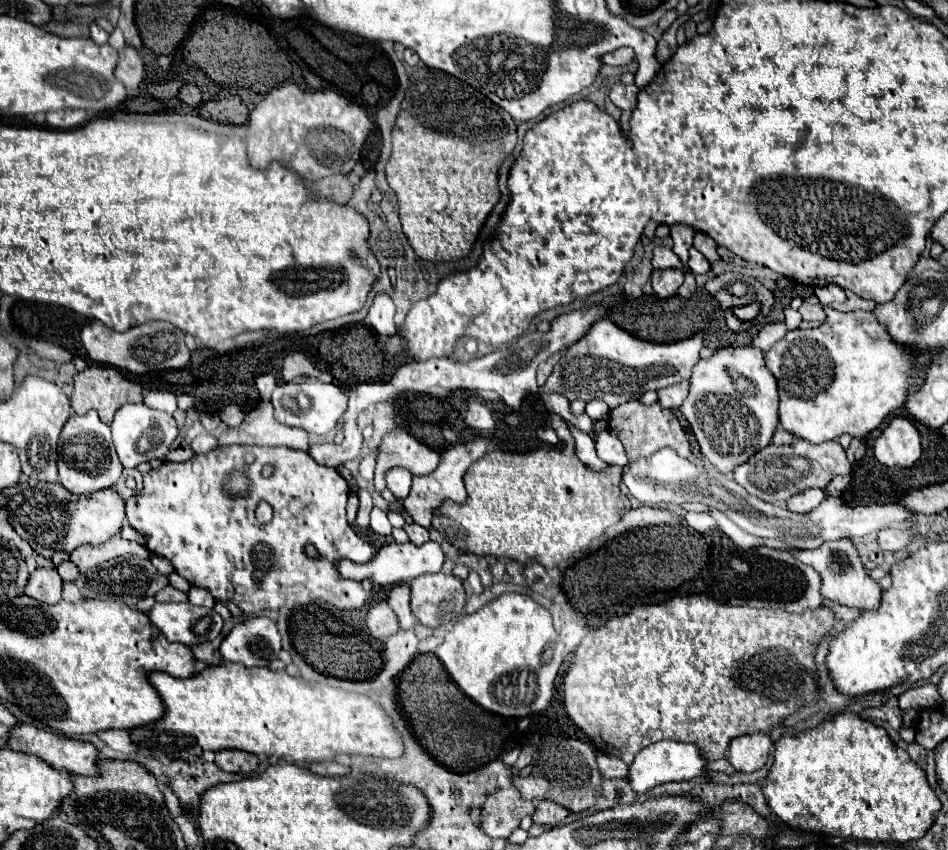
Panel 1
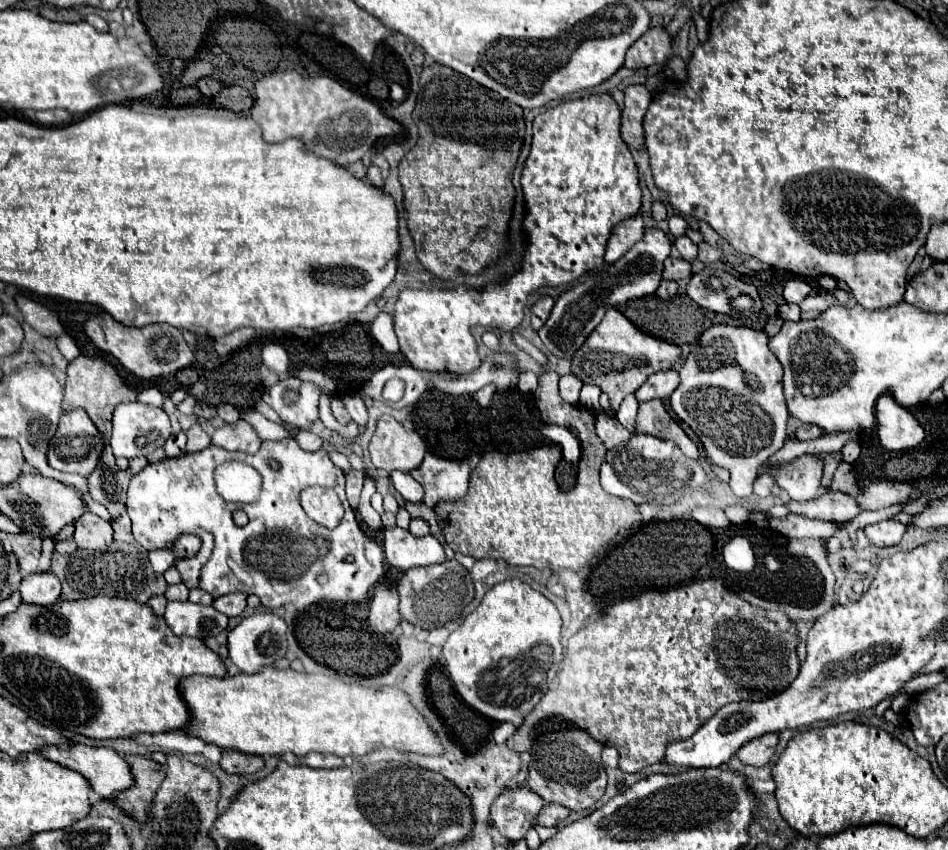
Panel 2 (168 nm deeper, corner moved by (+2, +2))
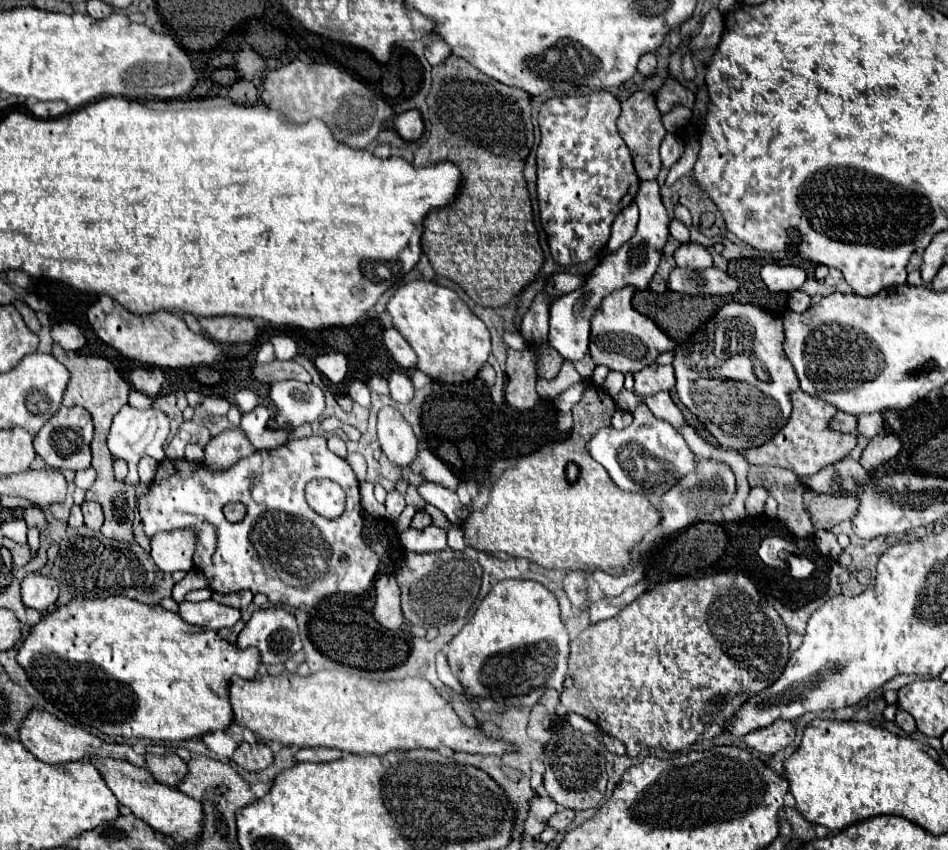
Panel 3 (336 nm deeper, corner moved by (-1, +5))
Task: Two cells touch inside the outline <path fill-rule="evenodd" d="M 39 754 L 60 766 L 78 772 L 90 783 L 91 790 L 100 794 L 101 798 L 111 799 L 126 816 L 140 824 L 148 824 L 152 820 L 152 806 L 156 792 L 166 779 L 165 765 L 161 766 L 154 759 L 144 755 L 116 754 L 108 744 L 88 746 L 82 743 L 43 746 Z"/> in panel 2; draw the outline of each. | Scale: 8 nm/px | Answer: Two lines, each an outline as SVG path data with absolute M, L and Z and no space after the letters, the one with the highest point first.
M73 742L63 745L49 745L39 749L39 754L47 760L56 762L56 764L65 766L65 768L74 770L74 772L84 776L90 783L91 790L96 794L100 794L101 798L111 799L115 792L130 788L134 783L128 763L123 760L122 754L119 752L118 756L112 748L108 748L106 743L103 746L88 746Z
M124 755L123 760L128 763L134 783L130 788L115 792L111 801L132 820L148 824L152 820L156 792L166 779L165 765L144 755Z

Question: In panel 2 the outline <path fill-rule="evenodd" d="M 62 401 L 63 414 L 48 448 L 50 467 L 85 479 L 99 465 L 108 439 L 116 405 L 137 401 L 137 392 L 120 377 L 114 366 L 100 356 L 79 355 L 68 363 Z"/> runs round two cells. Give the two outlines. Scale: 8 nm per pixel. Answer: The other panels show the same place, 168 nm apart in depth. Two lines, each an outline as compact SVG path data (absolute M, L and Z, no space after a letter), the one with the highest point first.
M79 355L75 360L69 361L66 373L63 411L70 412L82 408L100 431L103 431L105 438L109 439L116 405L137 401L137 392L120 377L112 364L100 356Z
M80 408L70 412L63 411L56 434L50 441L48 463L52 469L59 470L61 473L80 475L80 477L87 479L99 465L107 447L108 439L85 410Z

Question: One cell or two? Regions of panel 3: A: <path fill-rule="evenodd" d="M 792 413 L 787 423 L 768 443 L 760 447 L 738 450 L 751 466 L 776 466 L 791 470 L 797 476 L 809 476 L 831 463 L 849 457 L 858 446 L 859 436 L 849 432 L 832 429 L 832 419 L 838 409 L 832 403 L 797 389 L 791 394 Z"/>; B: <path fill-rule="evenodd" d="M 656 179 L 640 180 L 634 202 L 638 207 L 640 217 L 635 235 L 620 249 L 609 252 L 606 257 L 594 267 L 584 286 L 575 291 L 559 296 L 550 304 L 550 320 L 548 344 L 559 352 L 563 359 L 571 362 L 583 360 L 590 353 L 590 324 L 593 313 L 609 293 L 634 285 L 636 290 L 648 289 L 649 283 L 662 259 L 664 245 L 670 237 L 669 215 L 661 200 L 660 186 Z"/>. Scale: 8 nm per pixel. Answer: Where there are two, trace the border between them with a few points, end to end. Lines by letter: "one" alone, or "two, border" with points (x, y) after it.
A: one
B: one

